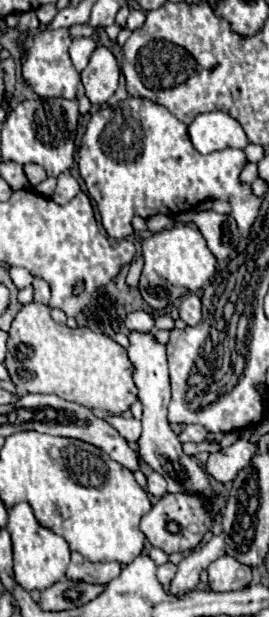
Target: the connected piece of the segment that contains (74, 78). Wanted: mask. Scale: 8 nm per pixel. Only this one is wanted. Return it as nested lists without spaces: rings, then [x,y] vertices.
[[[58,28],[58,30],[40,30],[34,40],[32,48],[28,52],[28,58],[22,64],[22,78],[24,82],[42,98],[52,98],[52,96],[62,96],[62,98],[76,98],[78,84],[80,84],[80,74],[72,66],[70,56],[68,56],[68,46],[72,38],[68,34],[68,28]]]

